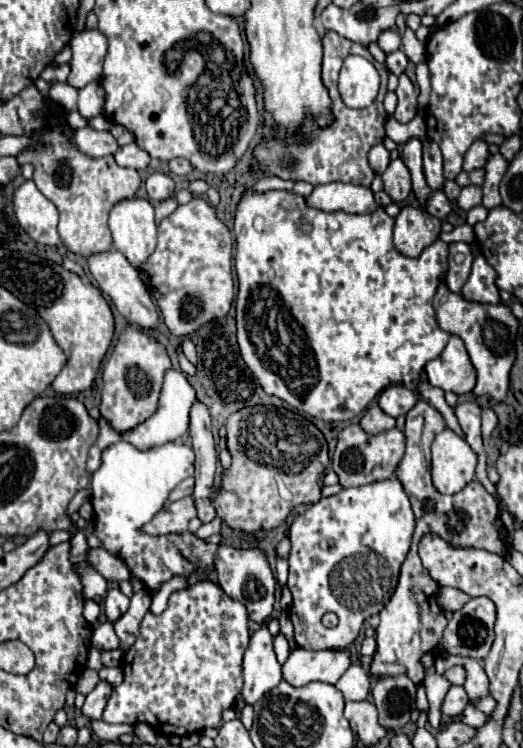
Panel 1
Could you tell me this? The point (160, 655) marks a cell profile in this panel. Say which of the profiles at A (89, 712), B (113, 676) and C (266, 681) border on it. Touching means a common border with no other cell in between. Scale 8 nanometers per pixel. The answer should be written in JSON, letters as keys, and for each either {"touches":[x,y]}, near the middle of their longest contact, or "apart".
{"A":{"touches":[106,702]},"B":{"touches":[123,677]},"C":{"touches":[242,662]}}

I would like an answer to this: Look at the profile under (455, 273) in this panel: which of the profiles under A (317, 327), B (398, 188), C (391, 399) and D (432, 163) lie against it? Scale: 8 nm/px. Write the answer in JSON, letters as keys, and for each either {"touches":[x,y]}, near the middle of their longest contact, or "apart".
{"A":{"touches":[447,261]},"B":"apart","C":"apart","D":"apart"}

